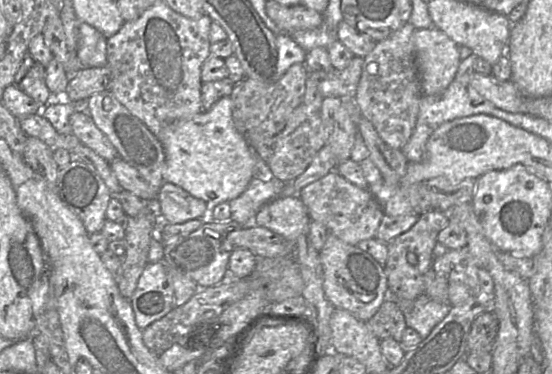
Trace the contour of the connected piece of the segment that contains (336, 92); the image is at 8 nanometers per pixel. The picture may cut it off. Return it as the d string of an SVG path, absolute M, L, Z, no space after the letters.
M353 56L344 69L332 67L324 76L319 76L319 89L323 97L353 99L357 93L362 70L363 58L358 56Z

